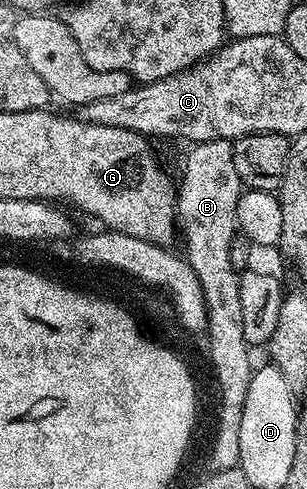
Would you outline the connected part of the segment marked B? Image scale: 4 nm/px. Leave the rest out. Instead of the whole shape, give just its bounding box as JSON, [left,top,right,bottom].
[177,140,253,471]

